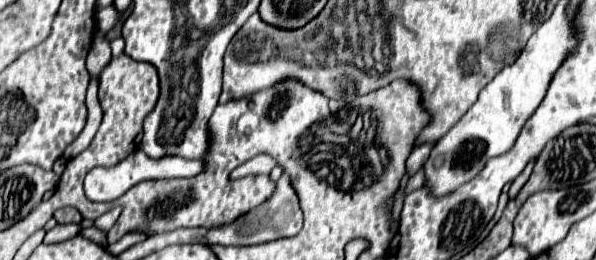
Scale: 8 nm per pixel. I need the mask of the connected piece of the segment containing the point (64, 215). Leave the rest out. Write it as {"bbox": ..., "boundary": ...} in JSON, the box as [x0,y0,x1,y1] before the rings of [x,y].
{"bbox":[54,206,82,224],"boundary":[[[70,206],[56,210],[54,218],[56,218],[58,224],[66,224],[66,222],[76,222],[78,224],[78,222],[82,222],[82,214],[78,214],[78,210],[74,210]]]}

